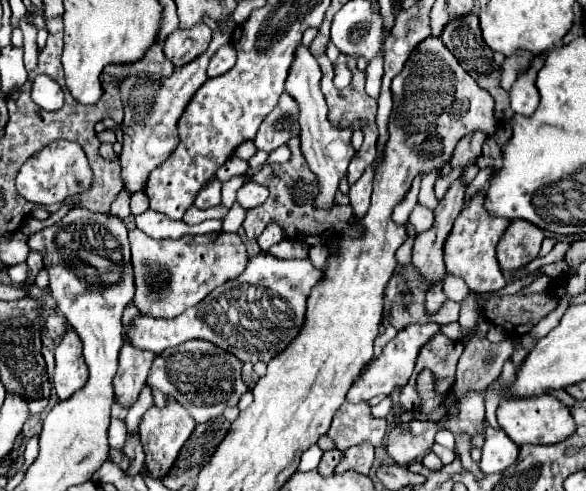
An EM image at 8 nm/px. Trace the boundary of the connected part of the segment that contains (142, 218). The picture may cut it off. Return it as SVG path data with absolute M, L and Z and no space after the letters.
M148 209L136 215L136 227L154 239L178 239L184 235L202 235L222 231L222 220L210 219L197 225L186 225L184 221L174 221L158 211Z

